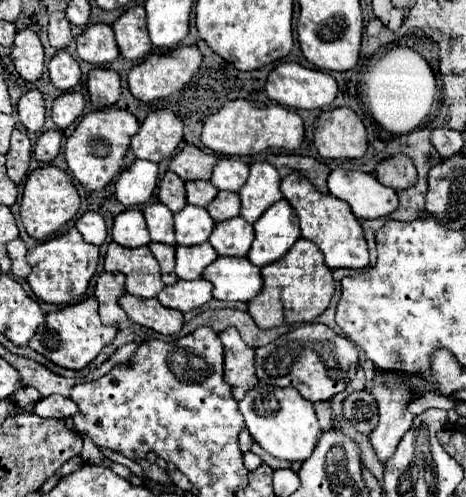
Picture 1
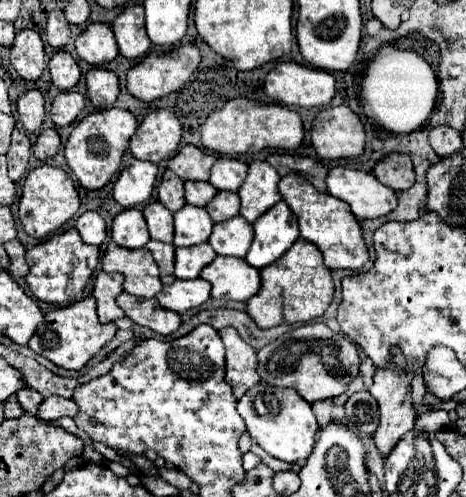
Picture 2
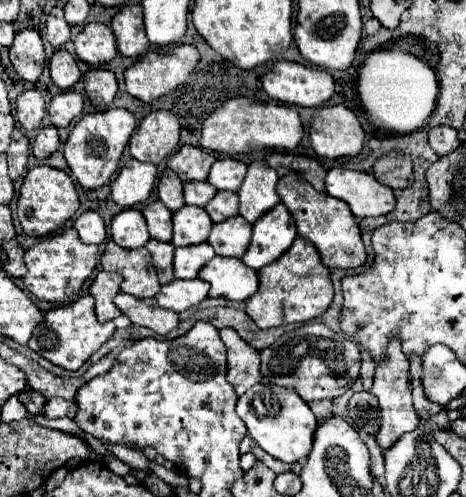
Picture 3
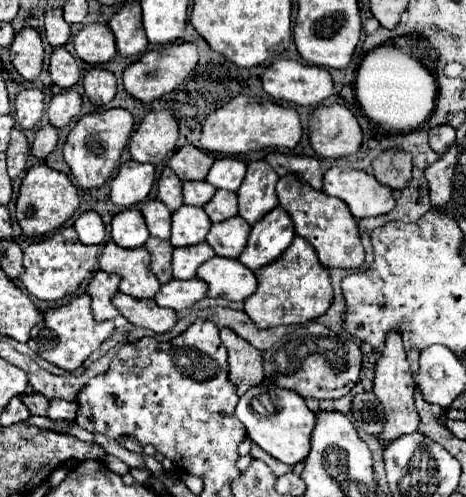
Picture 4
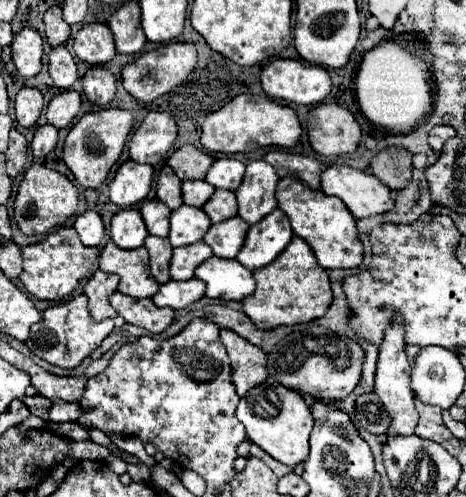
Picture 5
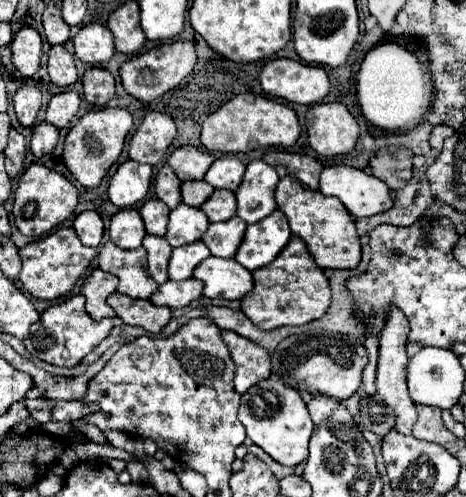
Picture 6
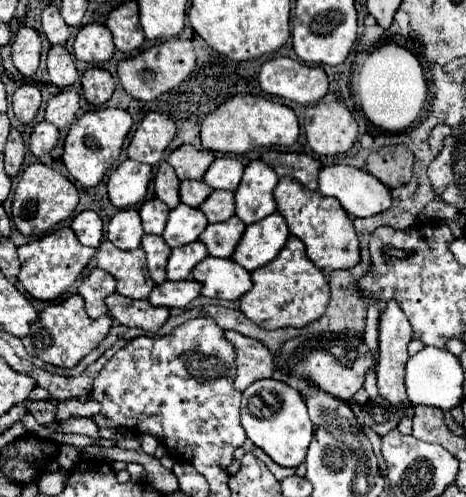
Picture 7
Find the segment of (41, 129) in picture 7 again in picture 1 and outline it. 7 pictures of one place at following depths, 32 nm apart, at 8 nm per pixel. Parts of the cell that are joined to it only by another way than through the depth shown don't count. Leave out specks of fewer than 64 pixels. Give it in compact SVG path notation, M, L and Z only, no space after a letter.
M46 130L40 134L40 138L34 146L34 158L38 162L50 162L60 152L60 146L62 146L60 134L56 130Z

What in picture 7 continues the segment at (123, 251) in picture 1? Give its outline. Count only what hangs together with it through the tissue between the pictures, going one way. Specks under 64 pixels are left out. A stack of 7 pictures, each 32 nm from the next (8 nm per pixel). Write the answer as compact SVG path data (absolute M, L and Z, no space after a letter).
M102 242L96 252L98 268L116 278L116 292L132 300L146 300L154 282L146 274L144 250L120 250L112 242Z

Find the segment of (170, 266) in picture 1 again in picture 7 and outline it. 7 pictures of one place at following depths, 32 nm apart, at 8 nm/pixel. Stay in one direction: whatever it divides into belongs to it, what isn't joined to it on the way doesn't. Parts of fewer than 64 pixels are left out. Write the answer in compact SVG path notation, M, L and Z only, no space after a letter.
M144 236L142 244L140 244L146 252L146 262L148 262L148 272L150 278L160 284L166 280L166 260L170 256L170 248L168 244L162 242L160 236Z

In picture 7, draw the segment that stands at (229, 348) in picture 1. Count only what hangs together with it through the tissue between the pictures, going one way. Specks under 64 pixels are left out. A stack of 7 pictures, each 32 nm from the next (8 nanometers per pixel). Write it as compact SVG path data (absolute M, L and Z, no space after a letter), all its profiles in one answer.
M226 330L224 336L236 348L238 376L234 380L238 390L246 390L252 382L260 378L272 378L274 374L274 354L258 340L248 338L240 332Z

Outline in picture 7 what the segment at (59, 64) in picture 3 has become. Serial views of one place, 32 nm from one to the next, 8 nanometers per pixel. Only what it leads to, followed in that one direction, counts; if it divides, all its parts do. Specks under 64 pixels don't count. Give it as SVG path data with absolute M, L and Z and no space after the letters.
M52 46L48 52L48 74L50 82L58 88L68 88L76 82L78 72L72 54L64 46Z

